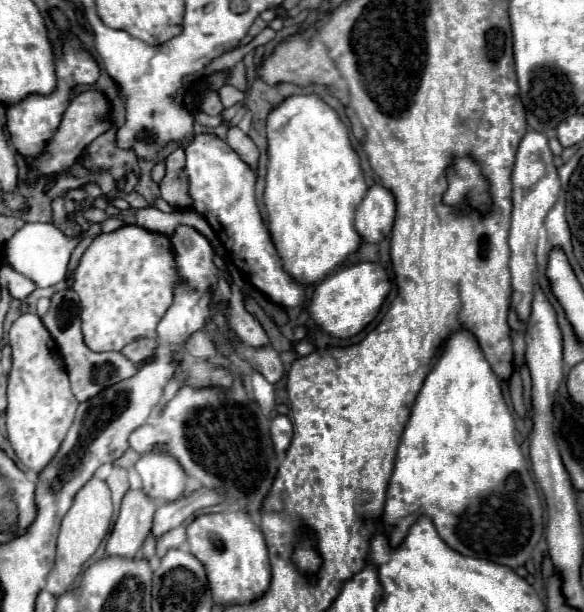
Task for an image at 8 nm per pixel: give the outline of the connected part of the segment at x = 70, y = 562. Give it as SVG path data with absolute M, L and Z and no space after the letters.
M92 477L74 497L74 505L62 519L60 535L58 535L58 547L56 547L56 565L54 575L62 587L68 587L76 575L80 575L82 565L94 555L100 541L106 537L108 527L112 519L112 499L110 489L104 481Z

